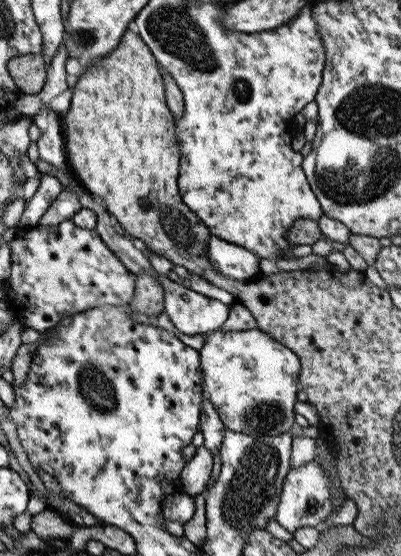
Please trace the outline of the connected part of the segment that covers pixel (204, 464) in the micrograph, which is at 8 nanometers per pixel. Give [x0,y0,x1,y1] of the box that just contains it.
[180,446,214,496]

